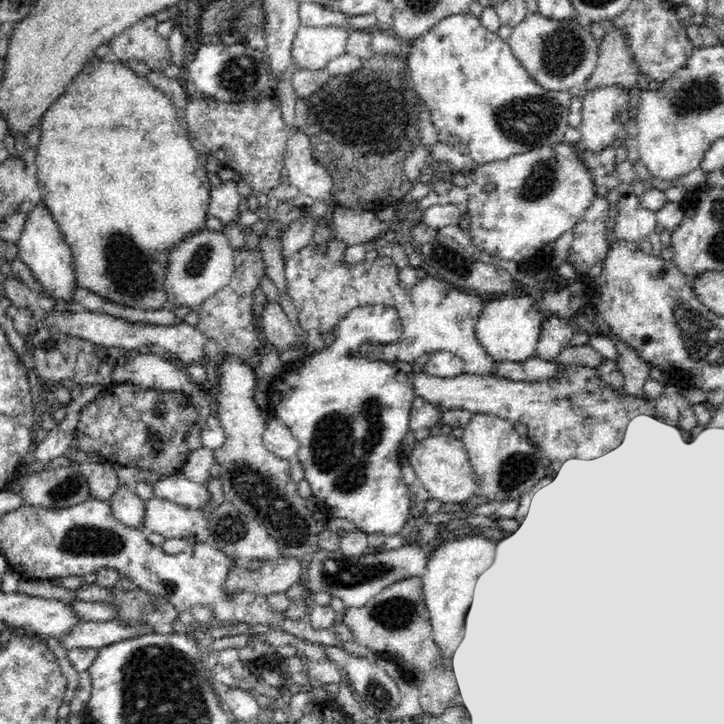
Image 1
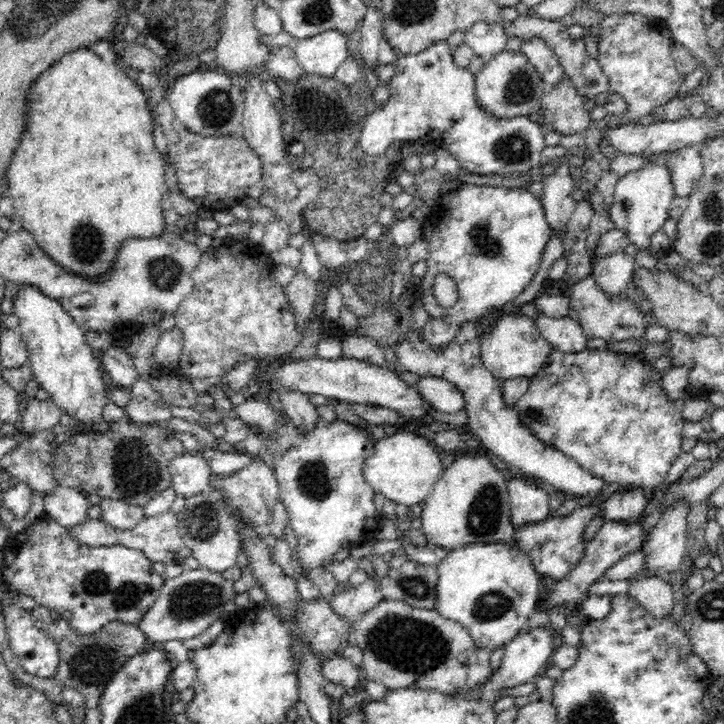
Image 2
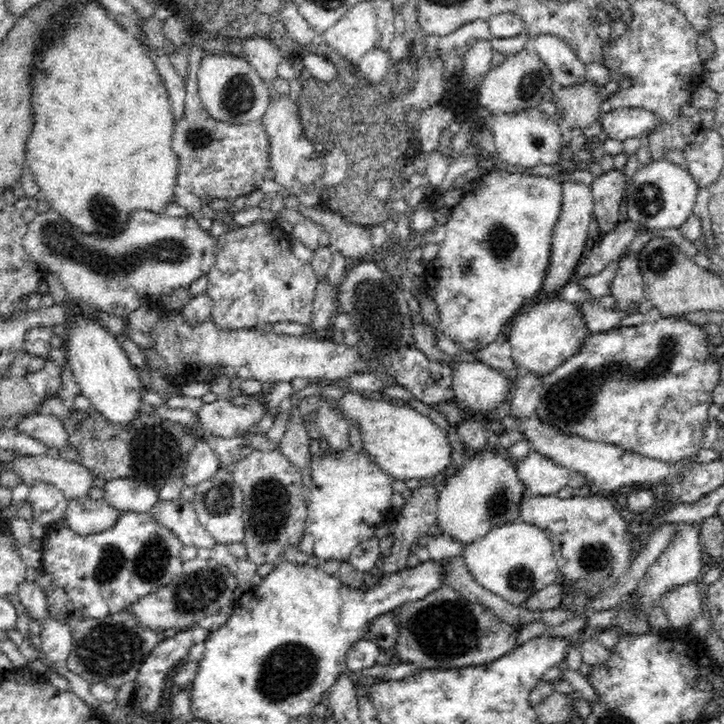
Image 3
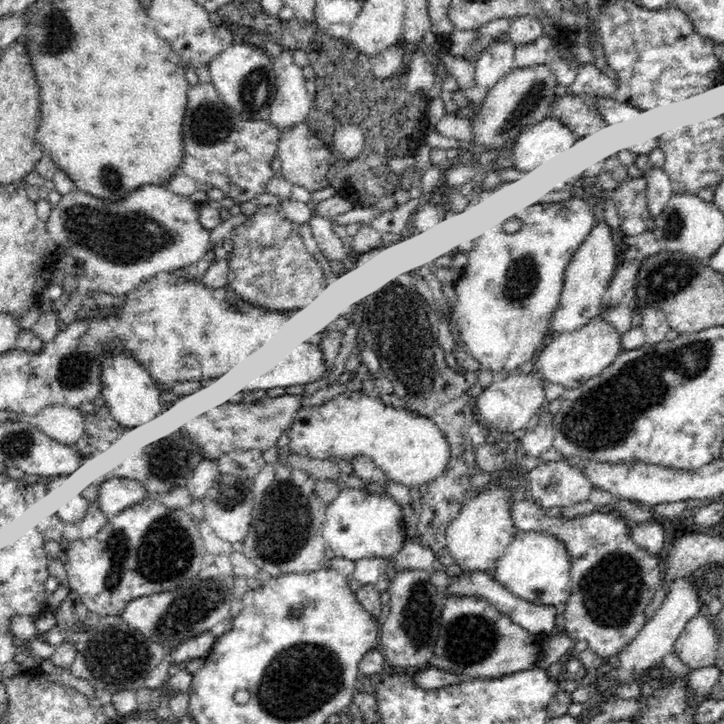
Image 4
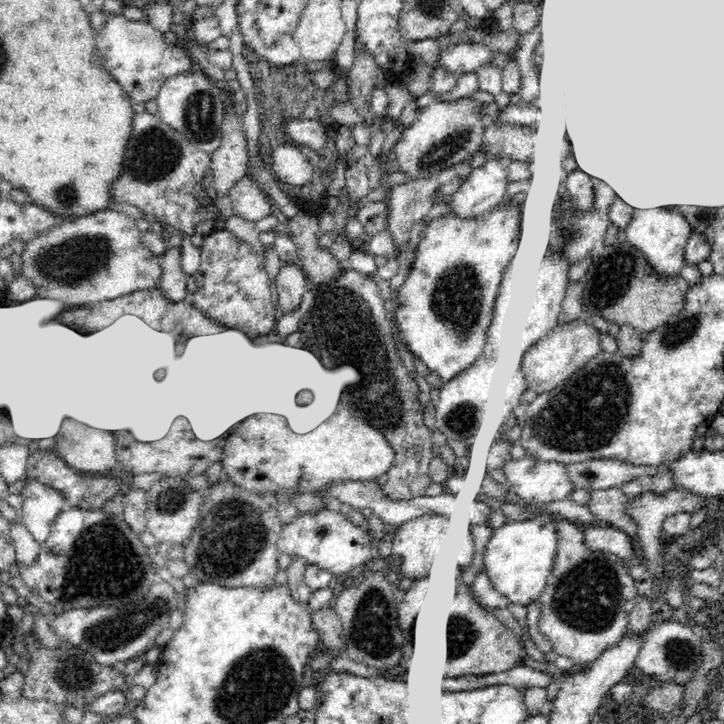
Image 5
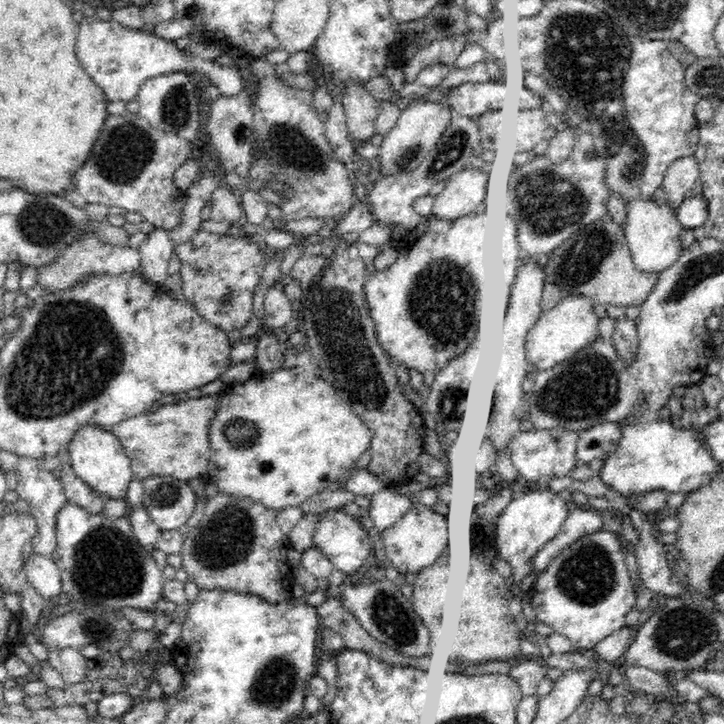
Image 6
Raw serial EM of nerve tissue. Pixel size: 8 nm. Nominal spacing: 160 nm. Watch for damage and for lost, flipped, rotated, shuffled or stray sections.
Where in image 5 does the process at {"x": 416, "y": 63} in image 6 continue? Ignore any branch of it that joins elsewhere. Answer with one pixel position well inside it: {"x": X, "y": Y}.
{"x": 465, "y": 58}

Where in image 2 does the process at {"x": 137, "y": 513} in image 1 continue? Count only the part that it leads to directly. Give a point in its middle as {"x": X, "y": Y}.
{"x": 69, "y": 506}

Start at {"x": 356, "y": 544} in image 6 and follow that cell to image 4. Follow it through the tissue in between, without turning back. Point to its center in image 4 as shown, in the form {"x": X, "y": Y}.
{"x": 364, "y": 523}

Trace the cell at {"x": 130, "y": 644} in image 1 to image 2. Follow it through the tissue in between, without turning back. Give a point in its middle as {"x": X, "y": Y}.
{"x": 134, "y": 723}

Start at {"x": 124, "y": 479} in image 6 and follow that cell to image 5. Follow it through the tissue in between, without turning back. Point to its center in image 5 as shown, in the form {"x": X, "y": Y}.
{"x": 86, "y": 443}

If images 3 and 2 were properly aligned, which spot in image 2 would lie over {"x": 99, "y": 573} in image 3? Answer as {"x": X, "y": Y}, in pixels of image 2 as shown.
{"x": 77, "y": 590}

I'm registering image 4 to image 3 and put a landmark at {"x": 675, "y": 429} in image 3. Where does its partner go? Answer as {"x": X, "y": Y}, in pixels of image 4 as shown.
{"x": 694, "y": 449}

